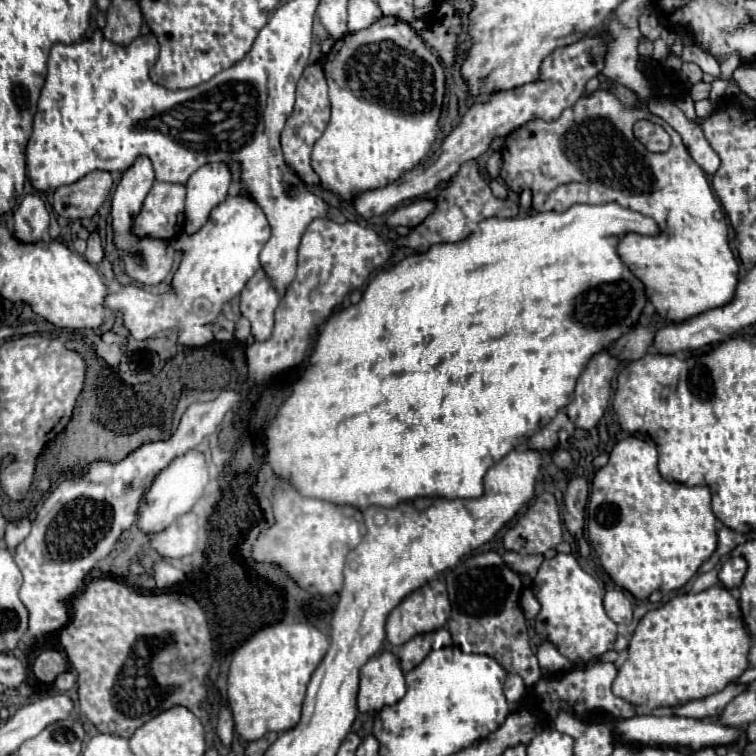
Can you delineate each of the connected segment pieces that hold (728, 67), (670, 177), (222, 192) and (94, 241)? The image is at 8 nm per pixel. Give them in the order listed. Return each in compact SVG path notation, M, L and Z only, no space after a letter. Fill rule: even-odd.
M735 51L735 53L731 53L731 57L727 61L721 63L721 77L729 79L739 65L741 65L741 55L739 55L739 51Z
M601 87L595 93L581 97L573 107L565 109L557 121L533 119L515 129L511 135L507 135L501 155L501 179L515 193L531 189L535 211L565 211L575 203L617 201L619 205L625 205L655 219L655 223L659 225L657 235L649 237L639 233L627 233L617 243L617 255L623 259L629 271L643 281L645 295L661 317L679 323L703 311L723 307L733 299L739 265L729 249L729 229L725 213L721 211L721 205L717 203L705 173L687 153L679 133L669 127L661 117L637 107L623 107L621 101L607 87ZM639 119L649 119L657 125L663 125L663 129L671 135L673 141L669 151L647 153L647 149L633 137L633 125Z
M207 163L199 167L187 181L185 199L185 233L193 235L199 231L215 205L219 205L229 191L231 169L227 163Z
M91 233L91 237L87 239L87 251L85 251L85 259L89 263L101 263L103 261L103 247L101 247L101 239L97 233Z

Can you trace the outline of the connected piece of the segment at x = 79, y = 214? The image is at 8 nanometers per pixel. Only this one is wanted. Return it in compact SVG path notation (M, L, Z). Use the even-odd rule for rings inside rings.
M93 171L83 179L63 185L53 193L53 209L63 219L93 217L113 187L111 173Z

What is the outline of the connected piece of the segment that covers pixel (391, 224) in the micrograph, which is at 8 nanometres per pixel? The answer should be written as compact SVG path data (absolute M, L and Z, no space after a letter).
M419 199L407 207L399 207L393 213L389 213L385 227L389 231L395 227L413 229L419 223L423 223L423 219L427 219L427 215L431 215L431 211L435 211L435 199Z

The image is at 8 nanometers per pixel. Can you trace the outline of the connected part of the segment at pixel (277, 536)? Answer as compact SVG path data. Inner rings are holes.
M283 481L275 489L273 511L277 521L273 527L259 533L259 539L253 545L253 561L277 561L297 581L297 585L309 593L319 593L319 595L339 593L343 587L345 557L349 551L353 551L361 543L361 537L363 537L361 529L365 529L365 525L363 525L361 511L351 505L333 505L327 501L301 497L289 483L283 483Z

